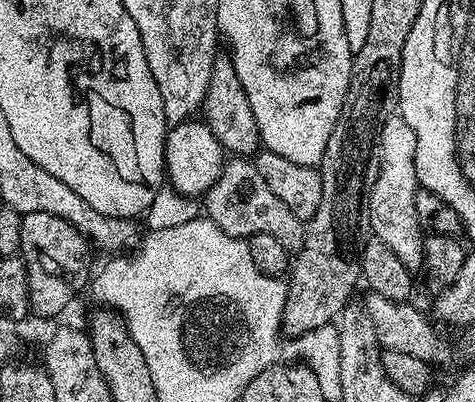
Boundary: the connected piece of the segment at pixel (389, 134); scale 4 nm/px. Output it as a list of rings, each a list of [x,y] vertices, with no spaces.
[[[399,116],[385,117],[380,123],[378,139],[380,171],[374,180],[368,201],[368,225],[371,233],[386,248],[390,248],[406,264],[406,268],[416,272],[424,265],[425,231],[420,225],[420,217],[414,208],[414,196],[418,189],[416,180],[416,141],[414,128]]]

